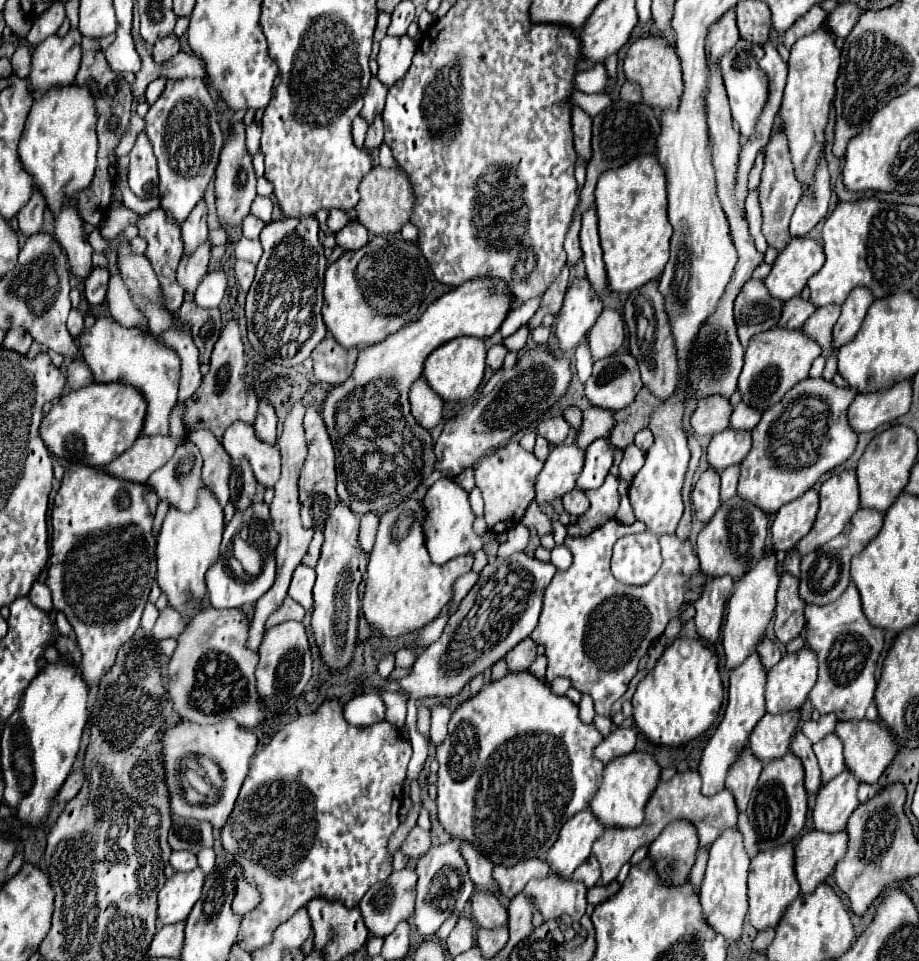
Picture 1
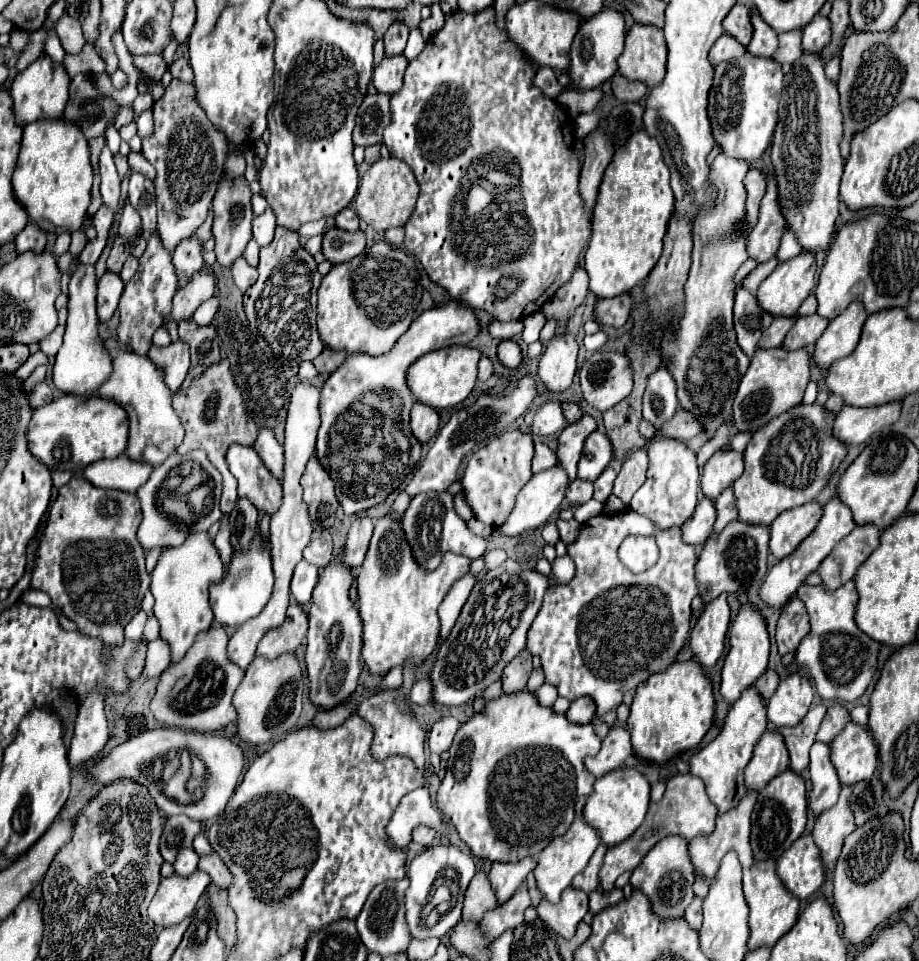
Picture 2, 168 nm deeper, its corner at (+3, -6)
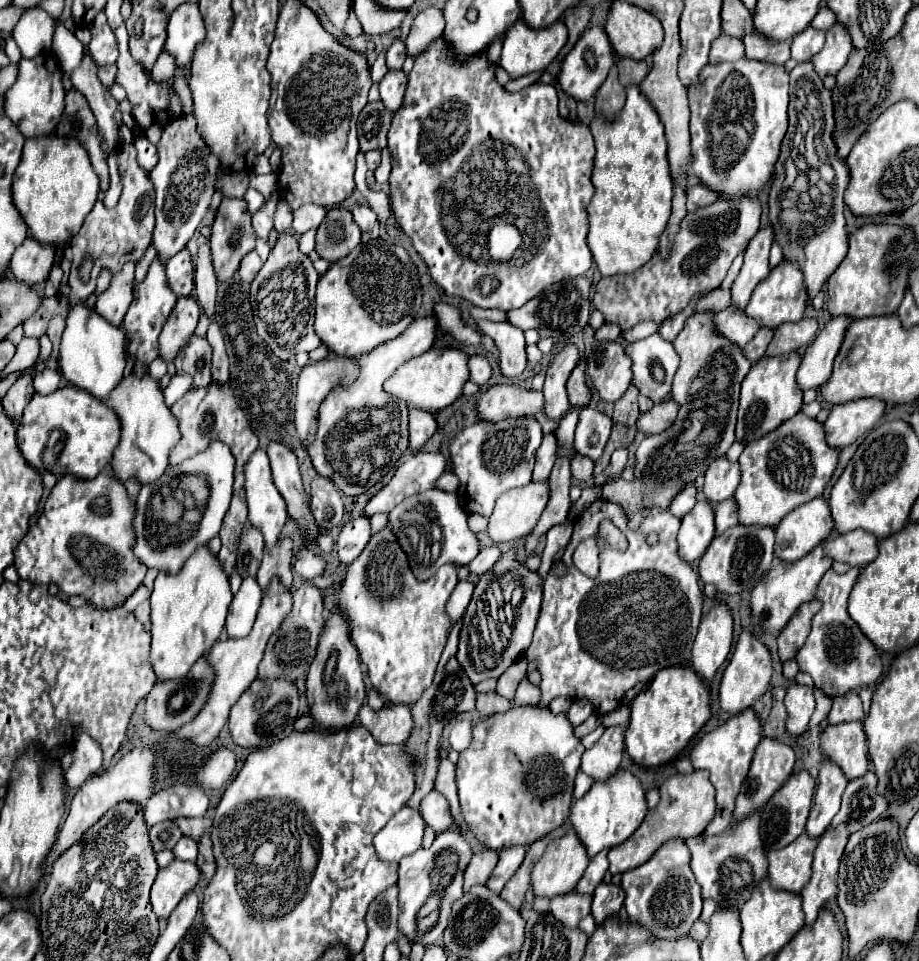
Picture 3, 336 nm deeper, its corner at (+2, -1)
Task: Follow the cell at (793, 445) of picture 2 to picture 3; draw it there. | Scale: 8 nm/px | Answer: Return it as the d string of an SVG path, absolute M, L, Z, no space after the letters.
M803 413L793 415L781 427L763 435L761 439L747 443L745 451L739 457L741 483L735 491L735 501L739 503L739 521L743 525L775 527L791 509L795 509L797 505L807 503L823 493L825 485L829 483L829 479L837 467L837 457L839 457L839 451L831 449L825 441L823 423L819 423L817 419L811 419Z

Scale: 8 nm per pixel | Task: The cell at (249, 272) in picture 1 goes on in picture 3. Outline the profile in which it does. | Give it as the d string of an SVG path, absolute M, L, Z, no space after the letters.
M255 251L247 253L239 265L239 275L245 283L251 283L255 279L255 275L259 273L259 269L263 267L263 261L259 259L259 255Z

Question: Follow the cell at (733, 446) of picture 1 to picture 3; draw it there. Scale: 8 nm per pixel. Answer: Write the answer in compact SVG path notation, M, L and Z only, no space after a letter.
M727 457L715 459L715 463L711 463L705 473L703 493L707 501L721 503L723 499L733 497L739 479L741 479L741 467L737 461L729 461Z

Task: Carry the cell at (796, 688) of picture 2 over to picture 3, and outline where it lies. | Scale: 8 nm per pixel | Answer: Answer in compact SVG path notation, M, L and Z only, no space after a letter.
M791 685L785 693L785 707L787 707L787 731L791 737L799 737L805 733L807 723L815 711L813 689L805 685Z

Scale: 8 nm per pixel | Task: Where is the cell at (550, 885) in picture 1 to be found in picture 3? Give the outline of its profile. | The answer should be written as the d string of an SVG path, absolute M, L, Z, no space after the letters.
M575 891L567 895L559 895L551 899L551 913L557 921L567 927L577 927L581 917L589 915L591 911L591 895L579 895Z

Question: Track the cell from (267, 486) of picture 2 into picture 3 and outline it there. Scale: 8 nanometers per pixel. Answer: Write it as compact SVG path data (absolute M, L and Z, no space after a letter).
M257 449L247 459L243 471L249 521L263 533L265 545L273 547L275 541L281 537L281 529L287 519L287 507L273 483L267 453L263 449Z

